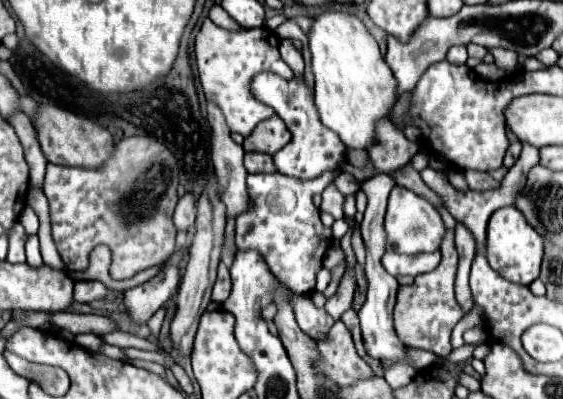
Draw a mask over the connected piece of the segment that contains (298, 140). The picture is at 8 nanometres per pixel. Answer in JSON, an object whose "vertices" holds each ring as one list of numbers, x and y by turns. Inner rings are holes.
{"vertices":[[260,72,252,78,252,96,258,102,274,108,274,112,284,120,284,124,288,126,292,134,292,140,280,152,272,156,274,166,280,174,286,174,298,180,312,180,320,176,326,168,340,168,340,164,344,162,346,146,340,142,336,134,332,134,328,128,320,124,318,112,314,108,314,98,310,90,306,88,304,78,284,80,274,72]]}

